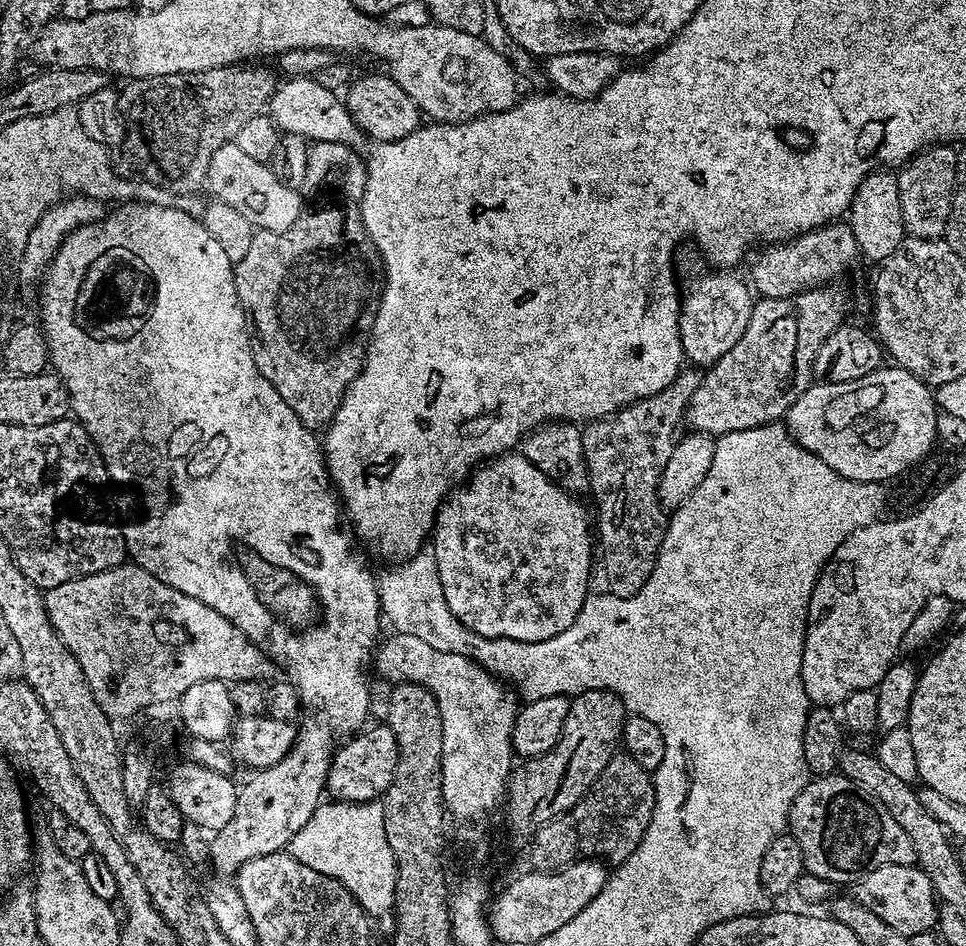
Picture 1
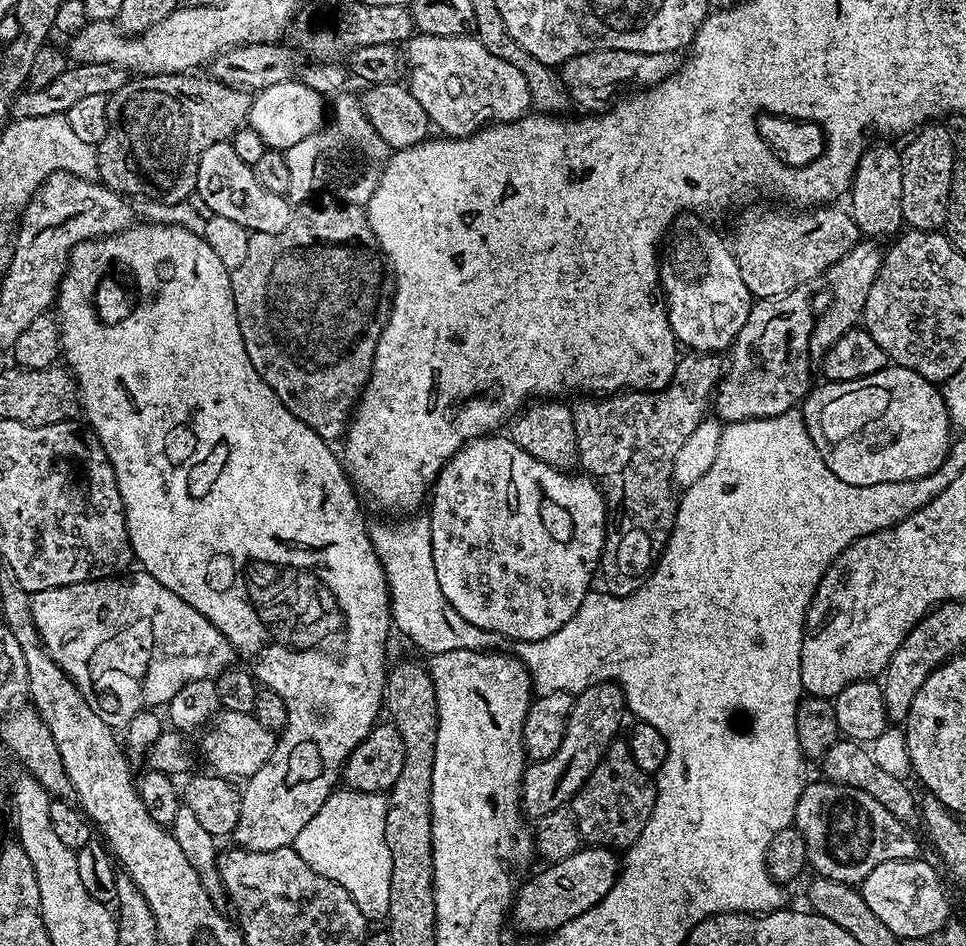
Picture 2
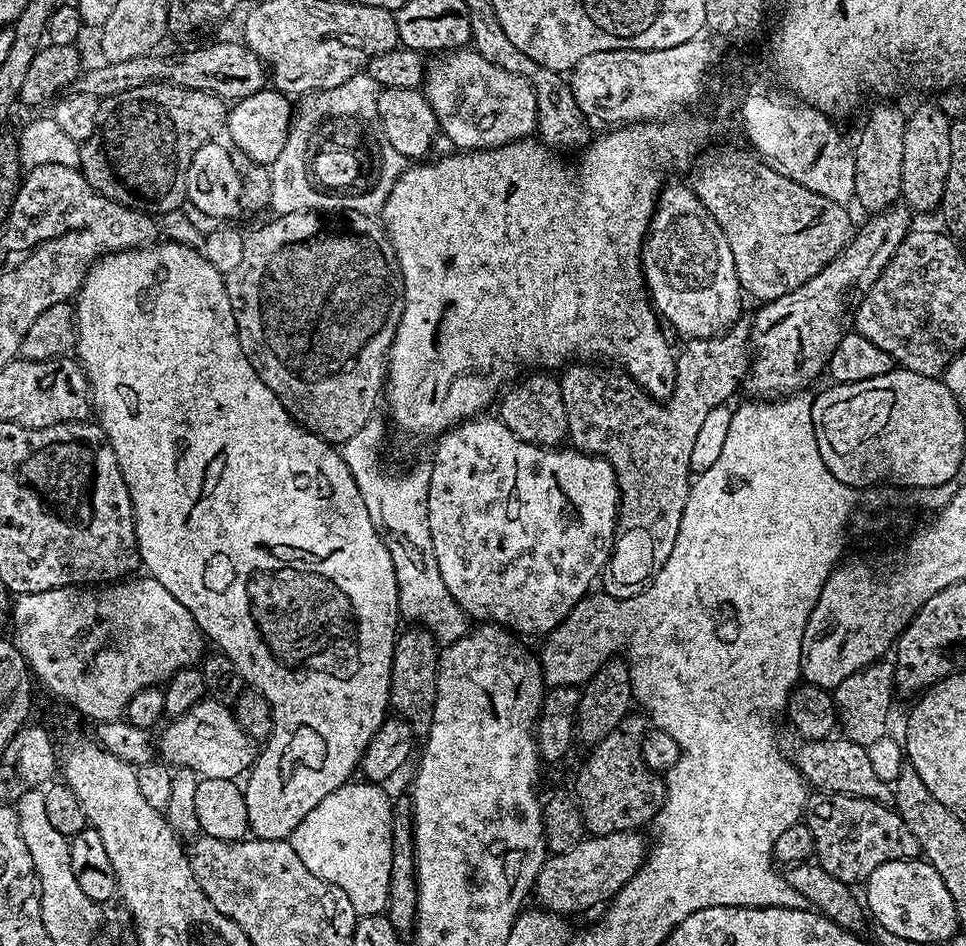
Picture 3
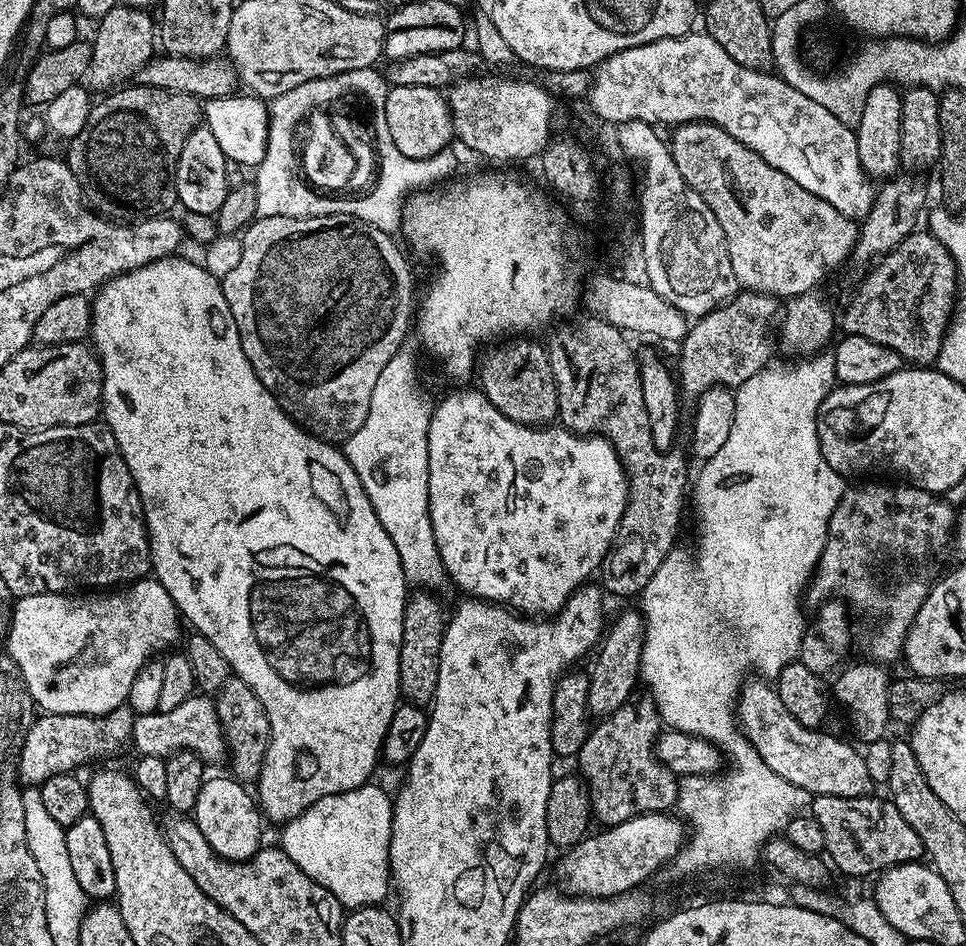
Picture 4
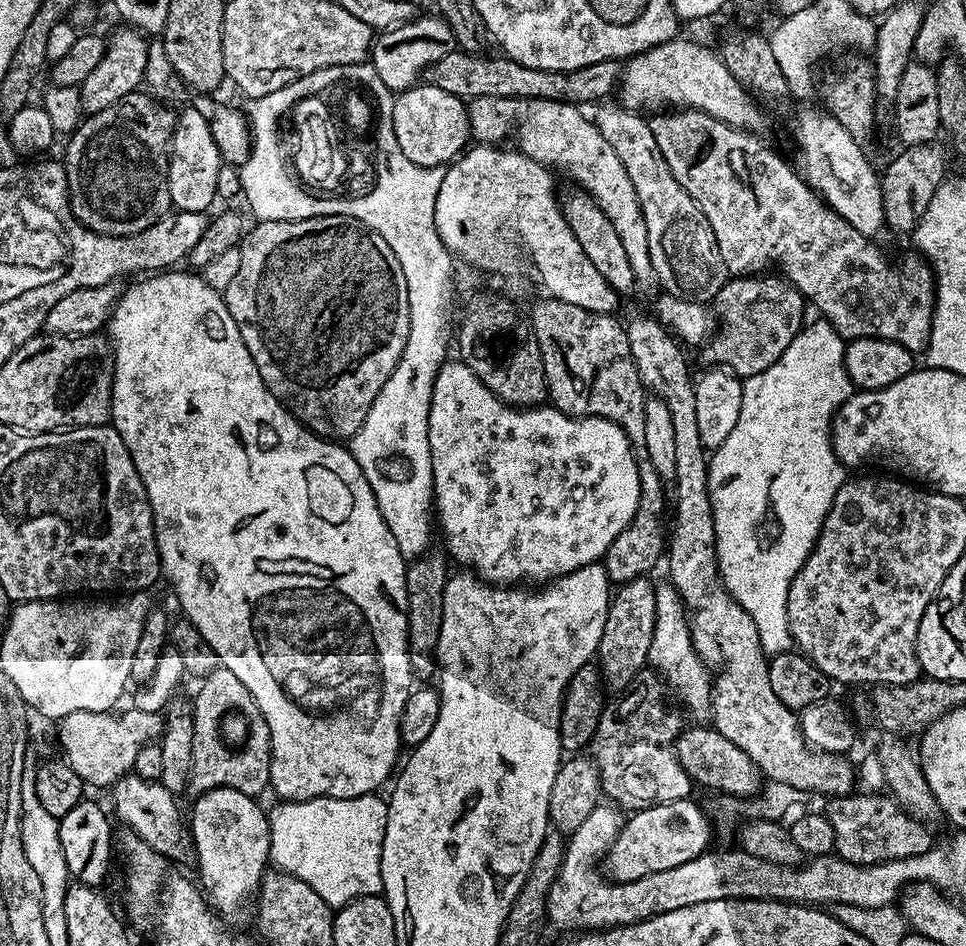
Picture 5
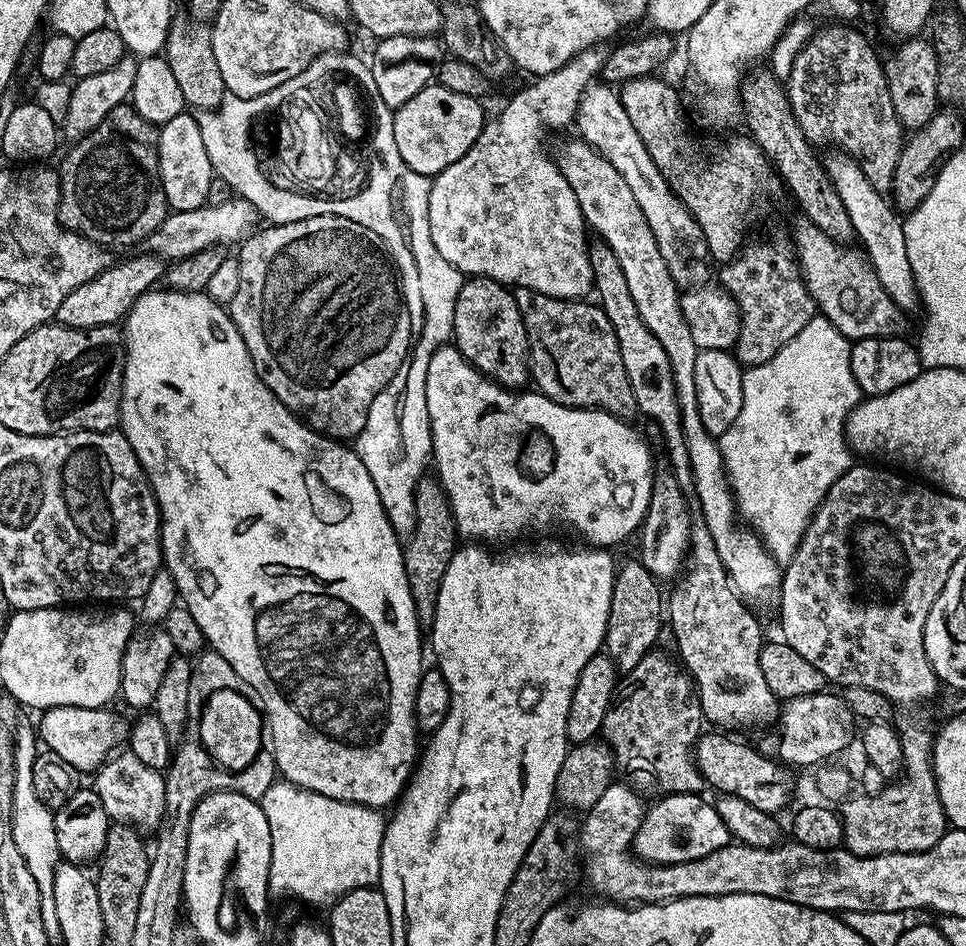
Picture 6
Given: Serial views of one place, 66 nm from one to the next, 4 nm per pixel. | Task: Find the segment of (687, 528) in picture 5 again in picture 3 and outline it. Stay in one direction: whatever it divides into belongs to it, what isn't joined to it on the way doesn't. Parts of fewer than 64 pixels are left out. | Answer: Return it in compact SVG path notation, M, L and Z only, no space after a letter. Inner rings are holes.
M843 738L826 740L806 740L794 755L796 769L813 789L822 792L841 792L867 800L877 800L880 804L891 805L894 800L893 785L882 782L870 763L870 754L862 745Z

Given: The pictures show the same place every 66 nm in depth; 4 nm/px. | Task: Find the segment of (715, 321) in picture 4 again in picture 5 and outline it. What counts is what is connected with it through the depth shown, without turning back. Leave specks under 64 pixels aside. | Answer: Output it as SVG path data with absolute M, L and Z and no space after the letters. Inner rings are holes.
M737 275L724 283L714 301L718 327L702 348L705 365L727 366L733 376L747 378L762 374L782 358L782 350L790 346L805 323L806 299L784 276L770 275Z

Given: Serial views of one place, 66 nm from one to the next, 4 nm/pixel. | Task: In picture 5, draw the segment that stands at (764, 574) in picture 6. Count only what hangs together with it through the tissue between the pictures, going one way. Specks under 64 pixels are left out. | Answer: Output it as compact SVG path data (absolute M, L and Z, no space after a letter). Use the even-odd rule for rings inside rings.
M482 96L469 99L468 130L473 141L493 146L503 145L504 139L516 131L515 147L534 162L549 169L561 168L579 186L595 200L596 205L610 218L614 230L618 230L618 239L630 258L637 281L651 281L652 263L650 262L650 238L646 234L646 218L634 194L634 182L626 174L618 154L606 138L597 130L595 123L583 116L575 104L565 104L563 100L520 99L518 97Z

